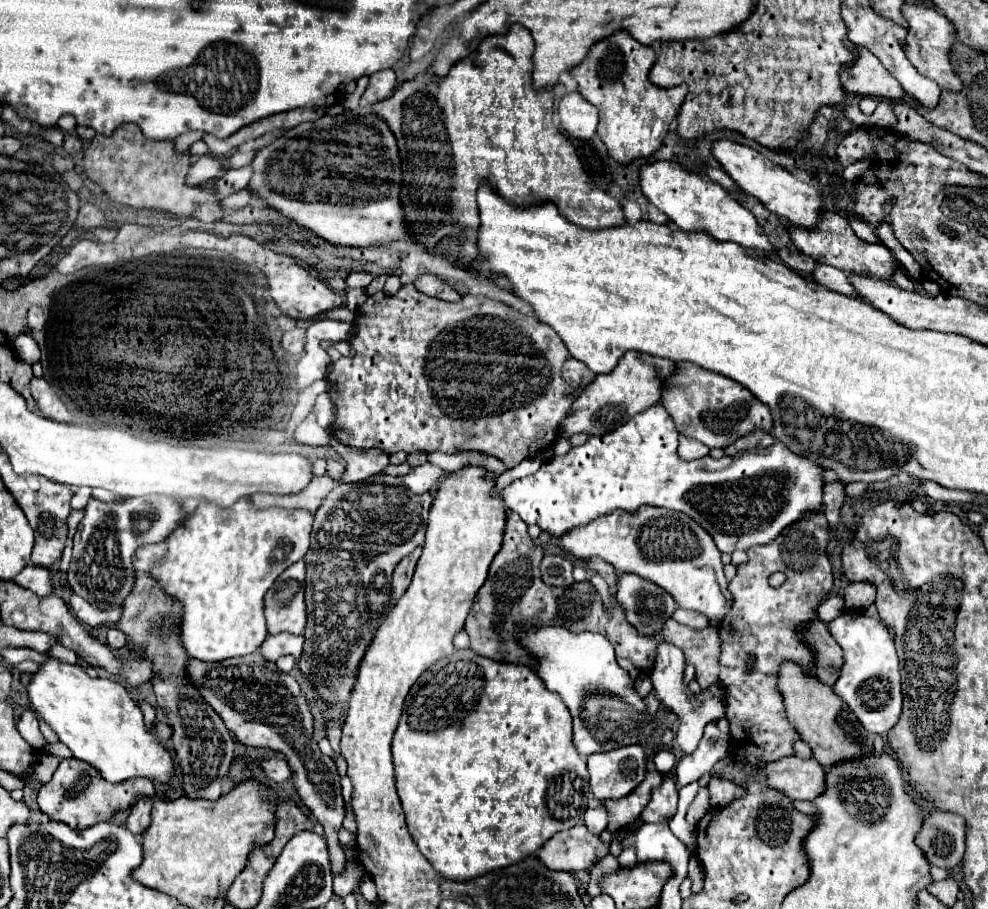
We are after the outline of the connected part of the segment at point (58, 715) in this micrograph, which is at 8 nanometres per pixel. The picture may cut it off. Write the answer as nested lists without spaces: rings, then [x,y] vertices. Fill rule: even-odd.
[[[46,654],[38,672],[30,676],[26,692],[36,716],[58,734],[72,756],[96,766],[108,782],[124,782],[136,776],[168,782],[172,776],[170,752],[146,730],[138,704],[122,684],[90,678],[80,664],[68,664]]]

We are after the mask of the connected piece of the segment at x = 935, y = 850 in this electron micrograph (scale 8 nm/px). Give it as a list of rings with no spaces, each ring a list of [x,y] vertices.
[[[934,810],[926,816],[916,844],[924,850],[932,866],[954,868],[960,866],[964,856],[966,820],[952,812]]]

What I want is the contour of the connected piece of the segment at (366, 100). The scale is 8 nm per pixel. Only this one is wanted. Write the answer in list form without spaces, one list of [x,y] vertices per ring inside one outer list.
[[[392,68],[372,74],[370,84],[368,84],[366,92],[362,94],[360,106],[372,106],[372,104],[388,98],[394,92],[394,88],[396,88],[396,74]]]

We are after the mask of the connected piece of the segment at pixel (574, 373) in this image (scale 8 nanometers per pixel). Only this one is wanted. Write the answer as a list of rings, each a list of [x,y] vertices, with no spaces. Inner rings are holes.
[[[404,284],[400,288],[400,292],[394,294],[394,296],[388,296],[384,292],[376,292],[376,294],[368,296],[366,302],[356,312],[358,314],[356,314],[356,320],[354,320],[354,334],[348,340],[350,348],[354,350],[354,356],[340,358],[338,362],[334,362],[330,366],[330,372],[328,372],[328,378],[326,378],[330,400],[336,406],[336,420],[332,422],[330,430],[342,444],[352,446],[352,448],[360,448],[360,450],[380,448],[386,454],[394,454],[394,452],[400,452],[400,450],[404,450],[408,454],[416,452],[416,450],[422,450],[422,452],[440,450],[440,452],[448,452],[448,454],[456,454],[456,452],[462,452],[462,450],[478,450],[478,452],[496,456],[496,458],[504,460],[506,464],[518,464],[524,458],[536,456],[540,450],[546,450],[556,442],[560,422],[562,422],[562,418],[568,416],[574,398],[596,376],[594,372],[590,372],[590,368],[586,368],[586,364],[582,364],[580,360],[570,356],[564,342],[560,340],[560,336],[550,326],[540,324],[532,316],[526,316],[526,314],[514,310],[512,306],[508,306],[504,302],[488,300],[484,296],[466,294],[466,296],[462,296],[460,302],[442,302],[442,300],[420,294],[414,288],[414,284]],[[450,376],[454,376],[454,382],[448,380]],[[450,384],[456,384],[456,388],[452,390]]]

